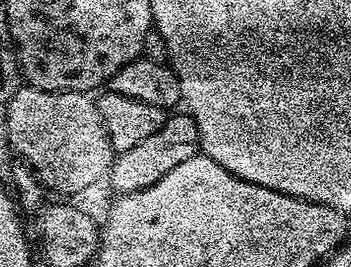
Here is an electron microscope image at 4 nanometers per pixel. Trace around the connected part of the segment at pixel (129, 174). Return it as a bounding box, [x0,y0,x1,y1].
[107,113,201,195]

